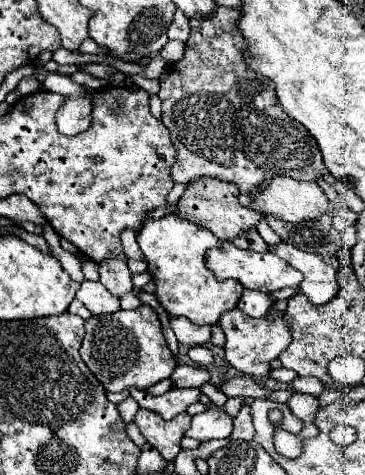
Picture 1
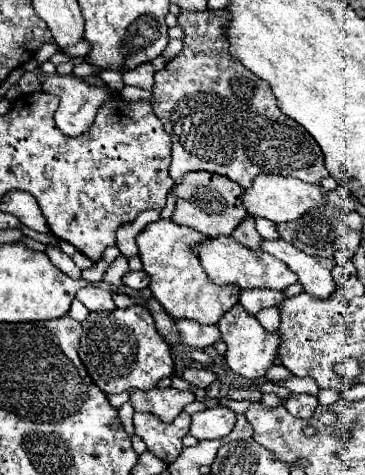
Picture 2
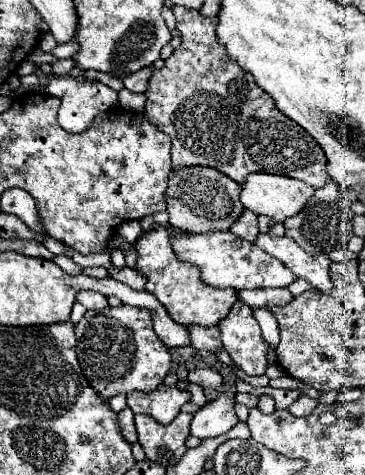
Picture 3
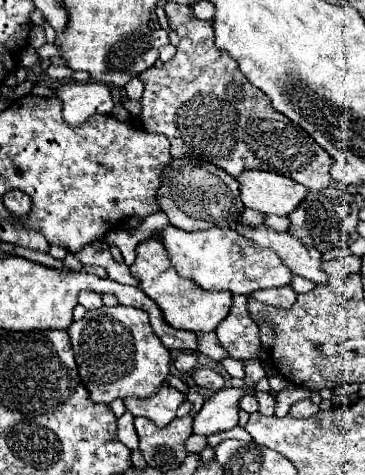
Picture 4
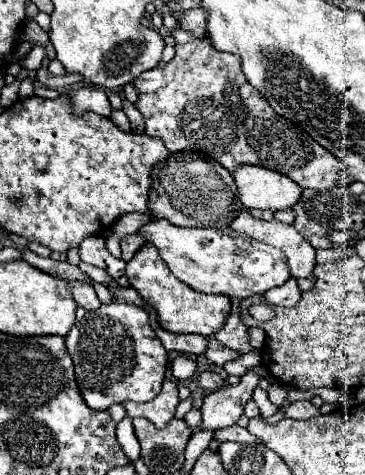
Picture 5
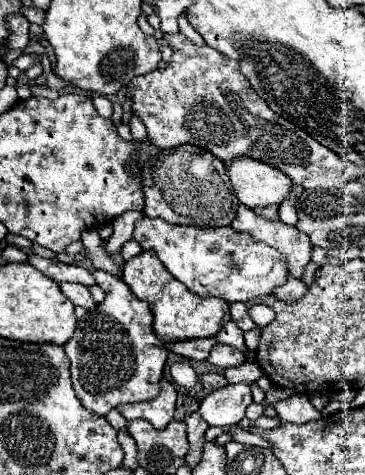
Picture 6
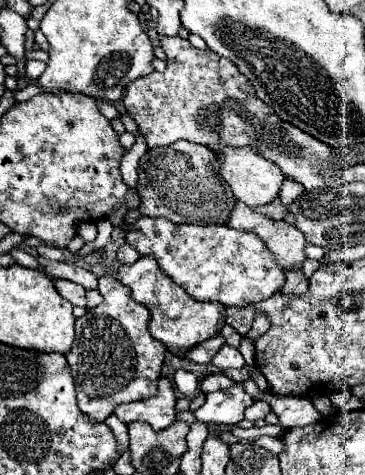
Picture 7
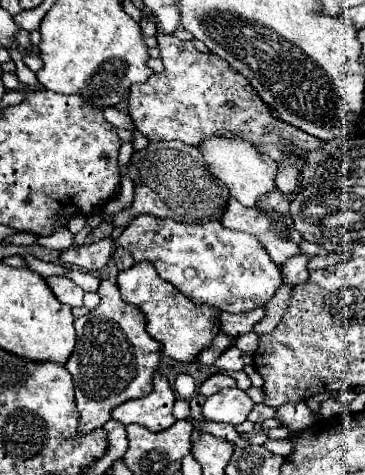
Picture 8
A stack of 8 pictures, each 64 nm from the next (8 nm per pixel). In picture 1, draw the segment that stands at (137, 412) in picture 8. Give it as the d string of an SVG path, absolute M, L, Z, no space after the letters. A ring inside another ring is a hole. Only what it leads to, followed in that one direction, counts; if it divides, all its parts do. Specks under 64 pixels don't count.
M132 388L130 396L138 402L140 408L152 410L152 412L160 414L164 420L172 420L174 416L184 412L186 406L198 402L200 390L198 388L170 388L162 396L152 396L152 394L144 392L144 390Z

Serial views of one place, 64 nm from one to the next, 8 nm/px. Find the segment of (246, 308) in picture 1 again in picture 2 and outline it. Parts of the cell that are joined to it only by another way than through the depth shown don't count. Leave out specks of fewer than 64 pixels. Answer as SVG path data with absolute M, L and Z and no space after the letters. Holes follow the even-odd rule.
M242 290L240 304L250 312L256 314L262 308L280 306L284 302L284 290Z

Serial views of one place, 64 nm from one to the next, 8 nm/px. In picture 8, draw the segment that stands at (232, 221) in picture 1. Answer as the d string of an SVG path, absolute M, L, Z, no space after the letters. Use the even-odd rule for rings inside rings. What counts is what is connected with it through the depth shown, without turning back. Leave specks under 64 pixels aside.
M150 142L142 150L134 150L130 158L130 178L134 182L134 200L130 210L116 214L114 226L126 226L138 214L172 218L176 222L206 222L218 220L228 204L228 188L208 174L204 156L196 146L184 142Z

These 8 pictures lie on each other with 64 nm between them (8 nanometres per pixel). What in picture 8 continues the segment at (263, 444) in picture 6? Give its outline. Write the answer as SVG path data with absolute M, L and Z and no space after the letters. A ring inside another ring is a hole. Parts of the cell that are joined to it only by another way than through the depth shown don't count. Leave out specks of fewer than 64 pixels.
M268 440L264 444L264 448L268 448L272 454L282 454L288 456L292 452L292 442L290 440Z

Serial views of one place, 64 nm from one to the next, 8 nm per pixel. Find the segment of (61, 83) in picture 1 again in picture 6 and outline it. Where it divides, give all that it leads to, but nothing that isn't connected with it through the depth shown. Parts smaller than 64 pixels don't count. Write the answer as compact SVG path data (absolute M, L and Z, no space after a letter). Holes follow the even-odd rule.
M92 96L92 100L94 100L94 106L100 116L104 116L104 118L112 116L112 102L106 96Z

